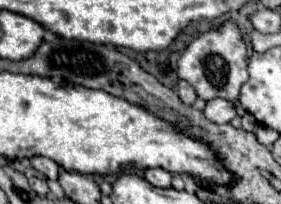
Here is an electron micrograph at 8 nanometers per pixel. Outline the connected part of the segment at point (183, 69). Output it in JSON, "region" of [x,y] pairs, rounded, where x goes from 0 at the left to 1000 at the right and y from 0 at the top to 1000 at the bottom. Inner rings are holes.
{"region":[[[819,98],[797,127],[783,127],[776,147],[726,157],[669,216],[669,235],[655,245],[655,265],[633,304],[633,382],[683,412],[698,461],[726,490],[754,490],[754,480],[840,490],[854,471],[861,412],[883,392],[875,324],[883,324],[875,216],[861,206],[854,147]]]}

